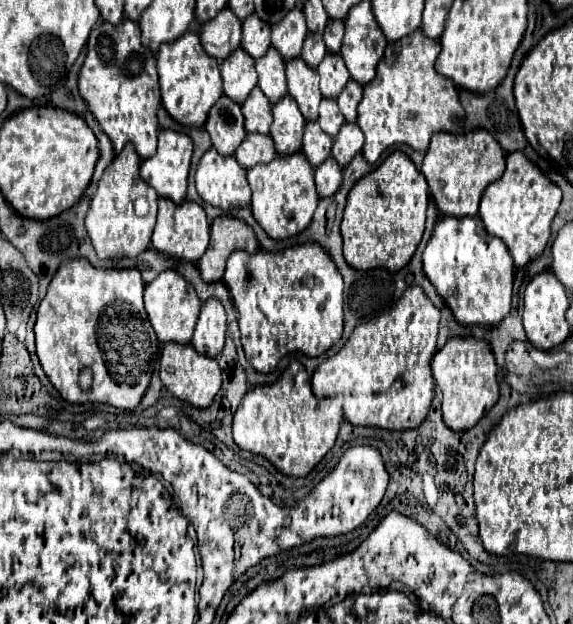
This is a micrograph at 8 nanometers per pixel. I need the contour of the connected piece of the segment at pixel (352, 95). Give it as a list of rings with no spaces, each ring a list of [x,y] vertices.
[[[354,79],[346,83],[346,89],[336,99],[340,105],[340,111],[348,123],[356,123],[356,107],[362,99],[362,85],[358,85]]]

